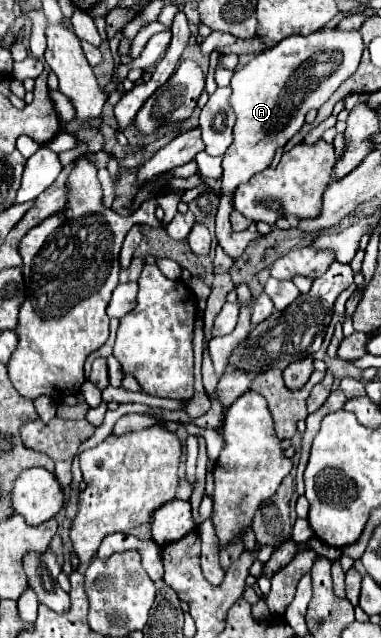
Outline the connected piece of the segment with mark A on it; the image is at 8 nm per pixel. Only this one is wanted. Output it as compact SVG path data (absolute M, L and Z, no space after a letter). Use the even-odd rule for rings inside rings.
M322 29L318 33L312 33L312 35L294 35L294 37L286 37L284 41L280 41L276 47L256 55L246 67L242 69L236 69L234 77L232 77L232 97L230 97L230 103L232 103L232 109L238 117L236 125L234 125L234 141L232 145L228 147L226 155L224 155L224 175L222 175L222 197L220 197L220 205L218 205L218 213L216 213L216 239L220 243L220 247L224 249L224 253L232 259L240 259L240 255L244 253L246 245L254 239L262 237L261 234L256 232L247 233L234 233L230 229L230 213L232 213L232 203L230 203L230 195L232 191L240 185L240 183L246 183L252 175L264 171L266 167L270 167L272 159L274 159L274 153L278 147L284 147L298 131L300 127L304 125L304 117L310 109L320 109L328 99L330 95L358 69L358 63L360 63L360 57L362 57L362 51L364 51L364 41L362 41L362 35L358 31L340 31L340 29Z

